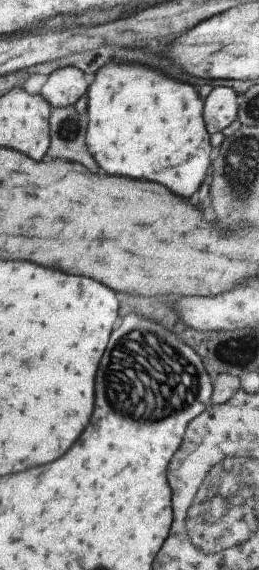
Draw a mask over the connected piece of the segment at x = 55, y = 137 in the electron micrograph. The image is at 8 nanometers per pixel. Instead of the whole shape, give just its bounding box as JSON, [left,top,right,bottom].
[47,106,100,173]

